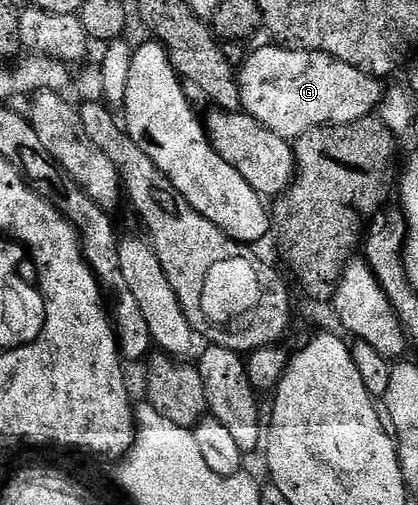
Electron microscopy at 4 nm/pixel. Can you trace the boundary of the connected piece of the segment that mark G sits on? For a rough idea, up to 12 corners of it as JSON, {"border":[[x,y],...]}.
{"border":[[261,46],[241,105],[280,138],[380,107],[378,79],[314,50]]}

